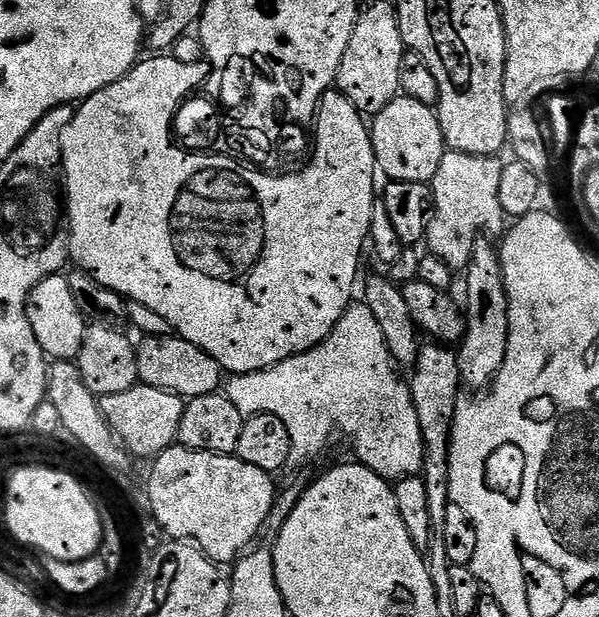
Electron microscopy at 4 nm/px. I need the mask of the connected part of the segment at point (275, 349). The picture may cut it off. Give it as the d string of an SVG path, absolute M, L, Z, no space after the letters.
M173 57L150 58L154 59L143 58L135 62L134 68L123 79L92 93L77 104L72 121L68 121L62 134L64 215L68 220L68 255L73 266L85 271L100 286L112 289L130 303L148 305L152 313L160 313L160 317L168 321L173 334L207 351L222 366L223 372L231 376L247 375L253 371L275 367L288 357L320 345L320 341L324 341L328 333L332 333L332 329L355 298L354 282L358 279L362 250L367 250L370 238L376 202L376 164L367 120L341 91L326 89L321 92L322 104L316 107L316 114L320 117L318 155L314 155L313 161L305 164L302 170L290 171L286 175L269 175L262 169L242 171L242 167L234 167L234 163L226 163L226 159L186 159L186 155L178 155L178 151L174 151L174 147L166 143L166 123L170 123L170 111L174 111L174 106L180 103L182 91L186 91L186 87L194 87L198 79L210 79L212 68L206 61L184 65L184 61L176 61Z

